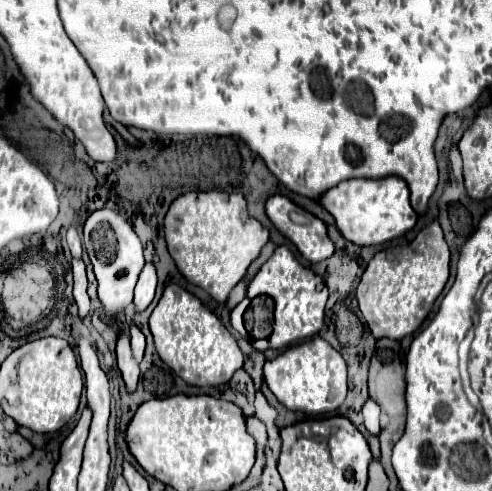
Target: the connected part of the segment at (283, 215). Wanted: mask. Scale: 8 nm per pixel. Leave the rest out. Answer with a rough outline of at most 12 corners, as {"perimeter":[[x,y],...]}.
{"perimeter":[[272,195],[266,213],[310,263],[334,255],[324,221],[288,197]]}

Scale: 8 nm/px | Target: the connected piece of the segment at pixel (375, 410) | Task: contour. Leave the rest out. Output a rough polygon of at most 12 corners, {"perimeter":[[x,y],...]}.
{"perimeter":[[372,399],[364,403],[364,425],[372,435],[380,433],[380,407]]}

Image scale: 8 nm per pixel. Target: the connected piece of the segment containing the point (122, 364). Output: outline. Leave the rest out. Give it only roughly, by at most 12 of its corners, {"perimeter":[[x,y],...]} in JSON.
{"perimeter":[[118,331],[118,367],[128,391],[136,389],[140,369],[130,335]]}

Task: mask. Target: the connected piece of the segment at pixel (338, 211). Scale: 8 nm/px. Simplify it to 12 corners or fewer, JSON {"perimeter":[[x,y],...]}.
{"perimeter":[[402,177],[348,179],[318,203],[356,245],[416,225]]}

